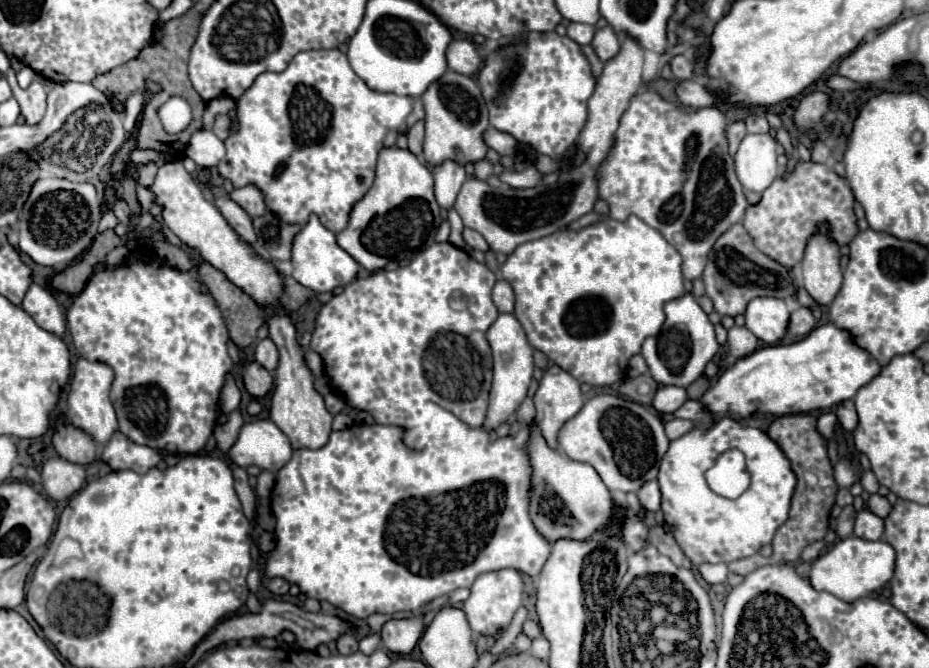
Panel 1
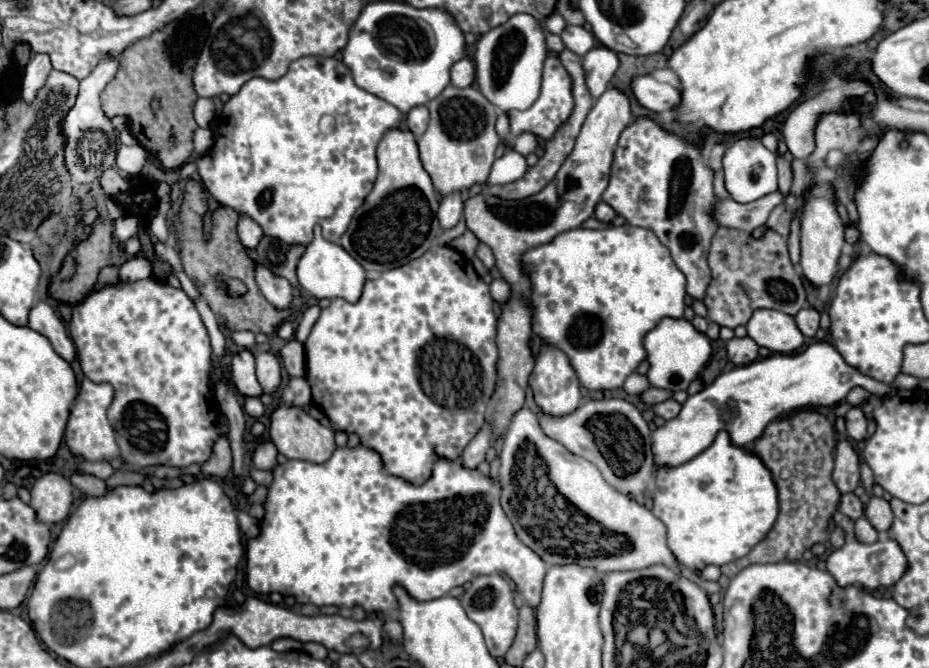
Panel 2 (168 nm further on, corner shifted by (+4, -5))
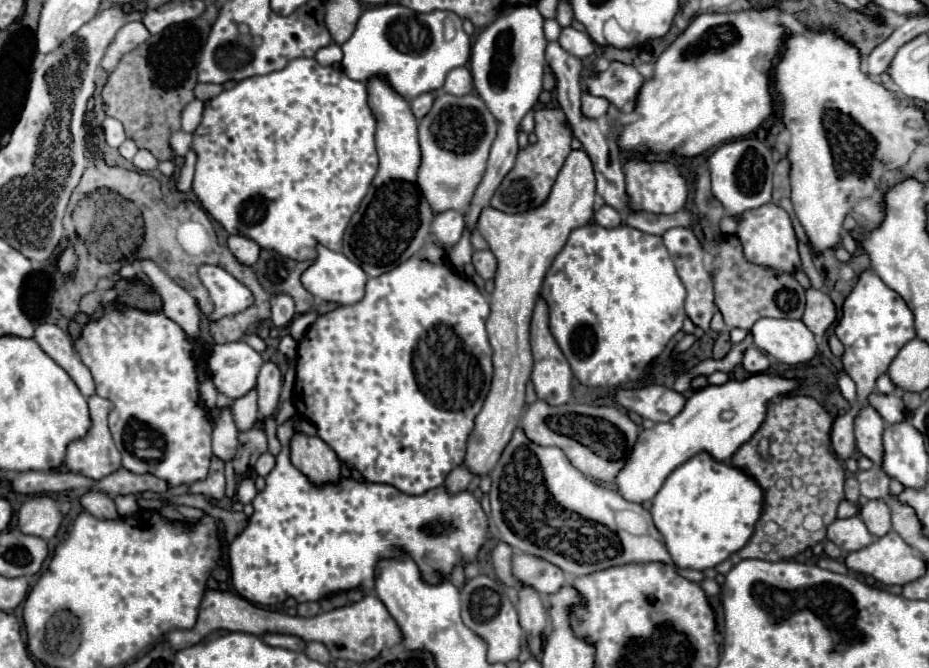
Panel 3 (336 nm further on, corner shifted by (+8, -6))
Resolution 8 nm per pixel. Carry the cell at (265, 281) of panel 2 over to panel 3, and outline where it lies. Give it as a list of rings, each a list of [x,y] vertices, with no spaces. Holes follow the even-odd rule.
[[[279,293],[279,295],[271,295],[271,309],[273,309],[273,325],[275,327],[287,327],[289,321],[295,315],[295,307],[293,307],[293,299],[287,293]]]

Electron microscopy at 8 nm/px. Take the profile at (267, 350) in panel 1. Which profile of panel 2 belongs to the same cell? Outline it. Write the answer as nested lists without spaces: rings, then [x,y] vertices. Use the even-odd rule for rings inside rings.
[[[263,352],[257,356],[257,378],[265,394],[275,394],[281,386],[281,362],[275,354]]]

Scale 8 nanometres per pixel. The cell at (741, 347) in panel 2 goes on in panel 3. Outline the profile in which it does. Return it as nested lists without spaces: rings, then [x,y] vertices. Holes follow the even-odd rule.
[[[747,347],[743,351],[743,361],[741,361],[743,369],[747,373],[761,373],[769,367],[769,359],[763,355],[763,351],[759,351],[757,347]]]

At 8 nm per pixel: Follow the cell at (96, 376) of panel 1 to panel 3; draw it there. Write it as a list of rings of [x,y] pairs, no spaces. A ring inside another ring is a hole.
[[[91,395],[87,397],[87,403],[89,403],[89,415],[91,415],[91,429],[87,431],[85,437],[81,439],[75,439],[67,445],[67,455],[65,455],[65,465],[69,469],[75,469],[95,481],[111,475],[113,471],[117,471],[121,467],[121,457],[119,457],[119,451],[111,439],[111,433],[109,433],[109,427],[107,427],[107,415],[109,411],[113,409],[113,403],[109,399],[103,399],[99,395]]]

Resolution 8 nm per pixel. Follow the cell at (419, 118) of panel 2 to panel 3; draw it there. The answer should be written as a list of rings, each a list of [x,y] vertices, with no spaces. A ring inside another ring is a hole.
[[[425,93],[425,95],[419,95],[417,99],[411,101],[411,111],[417,121],[421,121],[429,113],[429,109],[433,105],[433,97],[435,97],[435,93]]]

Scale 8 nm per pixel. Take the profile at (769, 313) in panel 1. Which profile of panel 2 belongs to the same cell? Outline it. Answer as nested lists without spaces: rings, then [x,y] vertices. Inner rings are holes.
[[[755,310],[747,322],[747,334],[759,346],[779,354],[791,354],[805,344],[795,318],[779,310]]]

